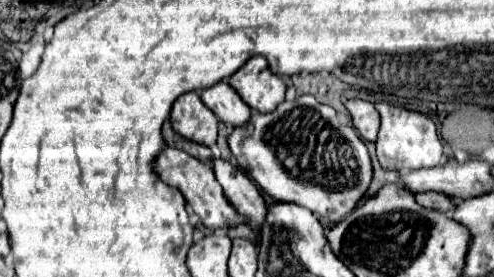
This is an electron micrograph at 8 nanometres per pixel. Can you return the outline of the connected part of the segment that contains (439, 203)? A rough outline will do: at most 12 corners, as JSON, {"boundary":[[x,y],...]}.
{"boundary":[[437,192],[415,194],[423,208],[451,214],[453,202]]}

